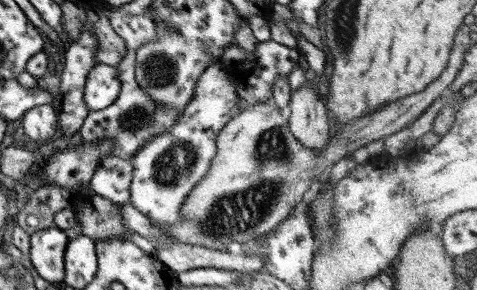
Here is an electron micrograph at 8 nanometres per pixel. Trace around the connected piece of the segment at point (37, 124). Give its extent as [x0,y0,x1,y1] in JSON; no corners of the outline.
[20,104,57,140]

